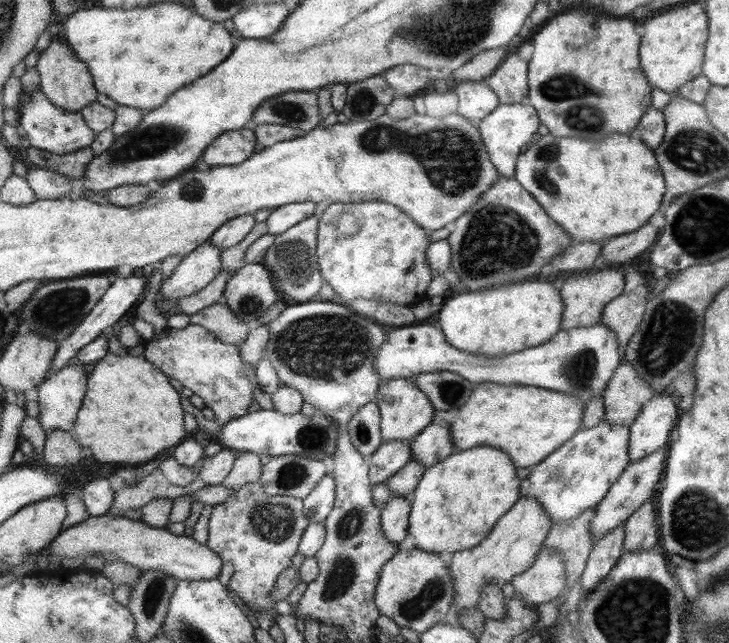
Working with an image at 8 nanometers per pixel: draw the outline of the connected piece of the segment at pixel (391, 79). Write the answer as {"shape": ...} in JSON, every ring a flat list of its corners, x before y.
{"shape":[[402,64,382,74,386,82,394,88,394,91,402,96,414,94,428,84,428,69,418,68,412,64]]}

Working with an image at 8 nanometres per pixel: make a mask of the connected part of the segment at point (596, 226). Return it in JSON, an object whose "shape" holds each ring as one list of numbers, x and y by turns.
{"shape":[[612,133,604,142,538,135,515,164,515,178,574,241,604,242,634,232,658,212,665,180,655,152,642,140]]}

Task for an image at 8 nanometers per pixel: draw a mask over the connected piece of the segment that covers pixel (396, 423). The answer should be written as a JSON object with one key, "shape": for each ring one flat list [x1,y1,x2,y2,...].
{"shape":[[412,377,392,379,382,382,375,398,381,416,380,428,383,441,408,440,415,437,434,420,436,411,428,397,415,385]]}

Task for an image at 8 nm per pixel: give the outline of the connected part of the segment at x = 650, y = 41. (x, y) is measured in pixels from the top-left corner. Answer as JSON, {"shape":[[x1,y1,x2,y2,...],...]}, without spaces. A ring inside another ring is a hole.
{"shape":[[686,4,672,8,664,14,656,14,646,22,646,34,639,44,640,67,650,83,671,96,681,87,702,75,705,58,705,44,709,26,706,9,698,4]]}

